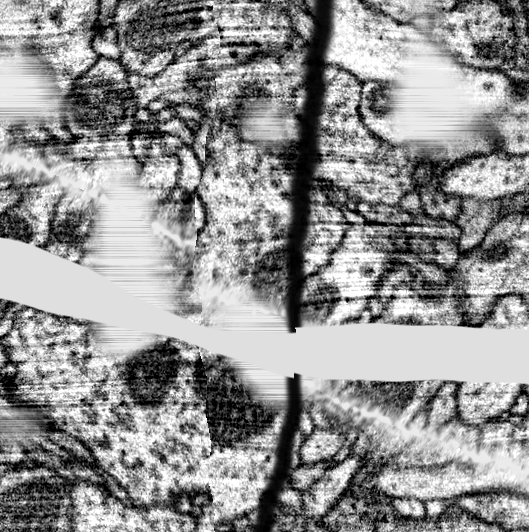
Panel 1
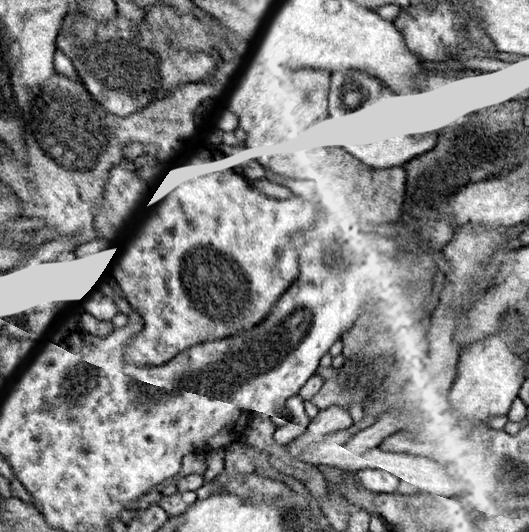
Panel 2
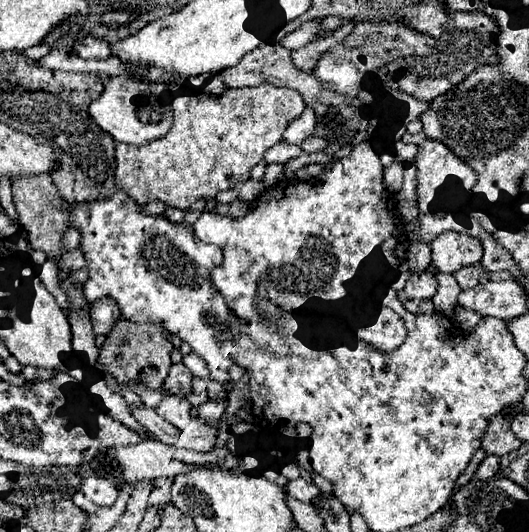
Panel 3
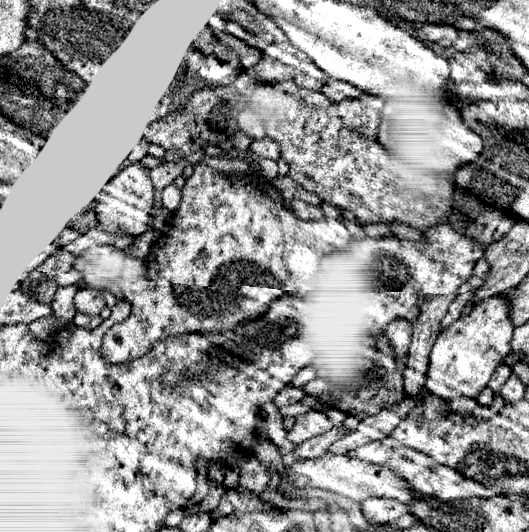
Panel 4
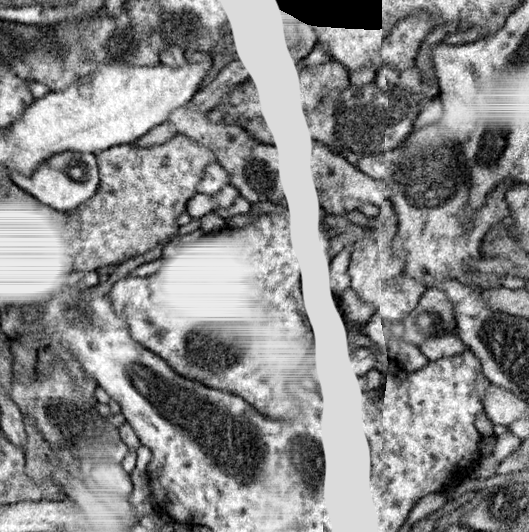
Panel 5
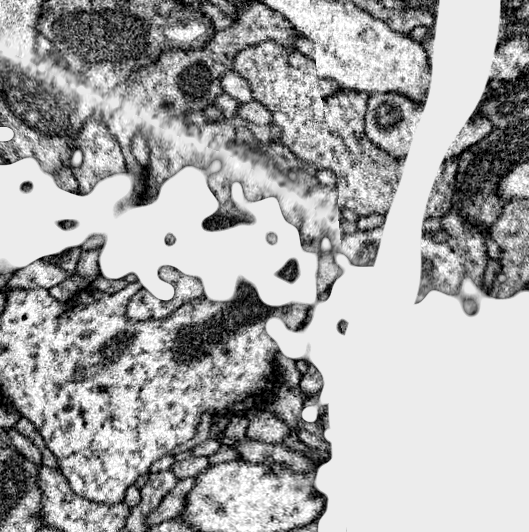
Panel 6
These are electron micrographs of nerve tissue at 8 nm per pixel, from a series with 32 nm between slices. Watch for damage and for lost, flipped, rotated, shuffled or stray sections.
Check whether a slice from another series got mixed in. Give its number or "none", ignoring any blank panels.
none

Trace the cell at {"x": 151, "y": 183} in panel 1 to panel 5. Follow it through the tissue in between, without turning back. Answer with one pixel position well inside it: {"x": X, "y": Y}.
{"x": 371, "y": 268}

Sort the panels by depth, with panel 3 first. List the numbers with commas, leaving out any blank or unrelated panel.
3, 4, 6, 2, 5, 1

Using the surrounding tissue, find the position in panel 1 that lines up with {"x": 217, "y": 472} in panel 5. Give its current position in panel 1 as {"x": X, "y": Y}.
{"x": 254, "y": 434}

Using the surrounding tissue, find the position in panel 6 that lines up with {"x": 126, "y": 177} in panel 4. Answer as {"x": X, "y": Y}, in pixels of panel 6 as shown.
{"x": 87, "y": 131}

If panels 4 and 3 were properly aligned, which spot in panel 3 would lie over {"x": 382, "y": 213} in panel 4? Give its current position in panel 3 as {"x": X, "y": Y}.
{"x": 167, "y": 198}

